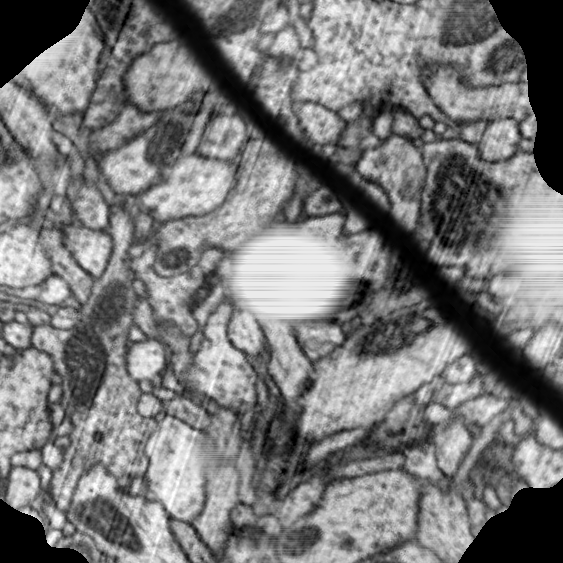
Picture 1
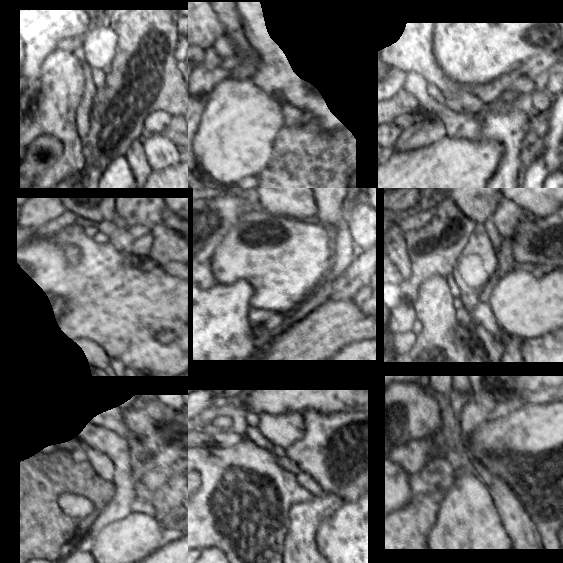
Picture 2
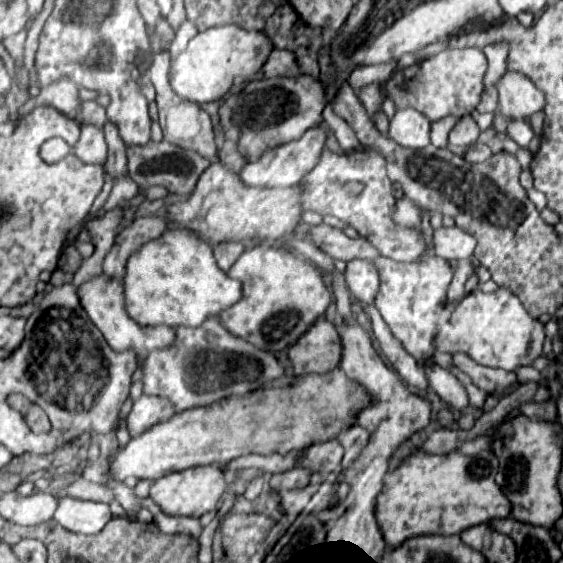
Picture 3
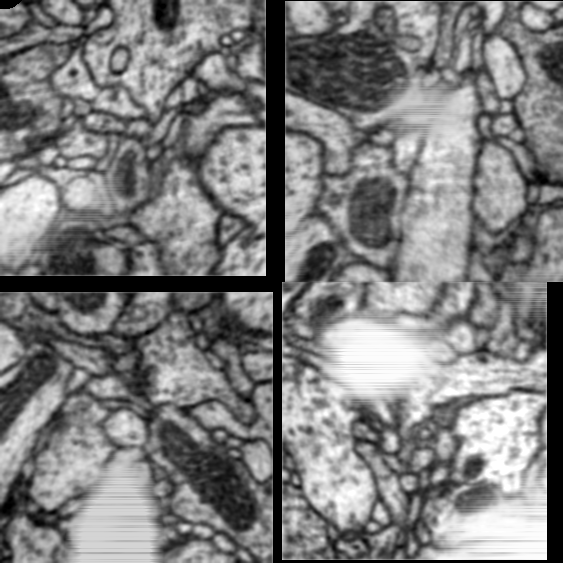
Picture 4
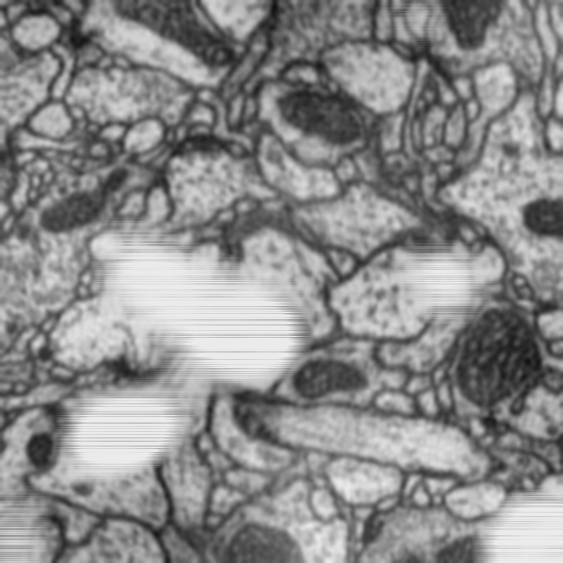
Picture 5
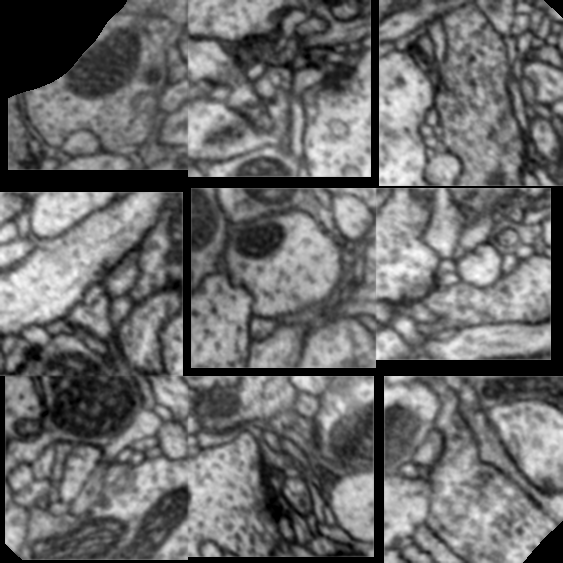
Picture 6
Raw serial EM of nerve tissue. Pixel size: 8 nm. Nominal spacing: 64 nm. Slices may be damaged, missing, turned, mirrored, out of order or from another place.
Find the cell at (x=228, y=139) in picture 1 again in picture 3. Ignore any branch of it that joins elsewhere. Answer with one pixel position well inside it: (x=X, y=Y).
(x=231, y=159)

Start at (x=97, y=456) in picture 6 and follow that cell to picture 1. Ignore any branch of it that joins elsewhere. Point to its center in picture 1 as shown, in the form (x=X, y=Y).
(x=500, y=140)

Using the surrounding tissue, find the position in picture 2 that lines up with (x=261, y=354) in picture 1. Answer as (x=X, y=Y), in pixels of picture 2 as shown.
(x=353, y=196)

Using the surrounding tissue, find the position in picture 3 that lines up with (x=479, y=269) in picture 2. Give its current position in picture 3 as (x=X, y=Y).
(x=189, y=119)

